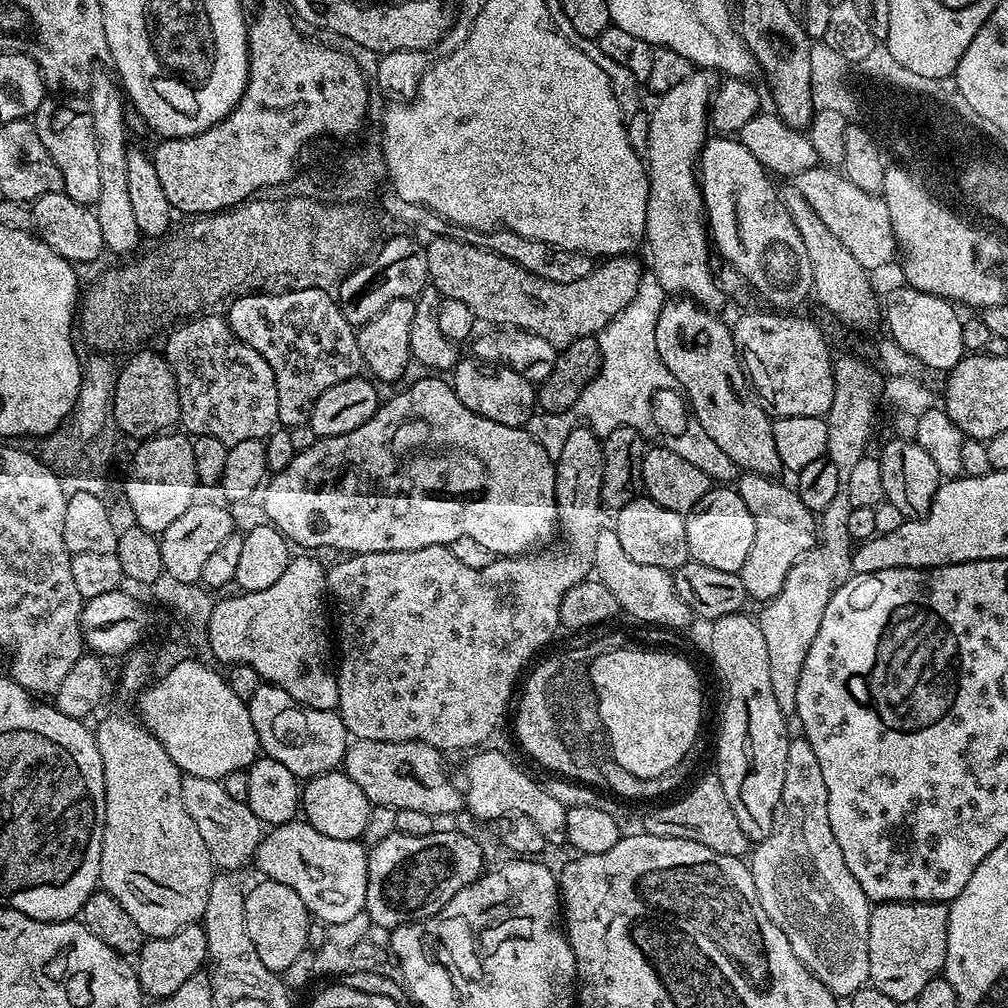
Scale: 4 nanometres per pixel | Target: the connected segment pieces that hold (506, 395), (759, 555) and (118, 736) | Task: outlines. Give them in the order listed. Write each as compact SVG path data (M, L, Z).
M464 358L457 363L450 383L456 389L458 398L467 408L480 416L490 418L490 422L502 422L502 426L524 428L531 421L538 404L538 392L533 381L510 366L496 362L481 362L475 358Z
M744 472L735 481L734 487L756 520L754 542L750 545L750 554L746 554L746 562L740 567L740 577L753 601L767 602L784 588L792 567L817 547L818 520L804 505L795 487L779 479Z
M108 716L100 725L95 725L94 735L104 767L106 798L99 887L122 902L122 907L130 913L130 918L134 918L138 930L142 930L146 938L166 938L186 926L203 921L214 865L206 842L202 842L202 834L198 834L198 826L194 826L194 818L186 814L180 768L170 758L162 742L158 742L156 735L148 731L139 719Z

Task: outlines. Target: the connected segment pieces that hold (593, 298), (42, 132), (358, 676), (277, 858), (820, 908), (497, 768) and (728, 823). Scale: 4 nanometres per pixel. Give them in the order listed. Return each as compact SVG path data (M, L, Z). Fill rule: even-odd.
M436 234L427 241L424 253L428 267L428 279L431 287L441 297L457 299L468 306L475 319L485 320L488 326L507 326L512 330L519 330L524 334L541 336L546 342L557 346L567 346L583 336L596 336L610 321L622 315L636 299L642 283L640 264L632 254L613 256L605 259L604 264L597 267L586 278L578 282L550 282L514 262L510 258L502 258L494 250L490 250L483 243L471 244L468 240L459 240L453 234Z
M45 98L34 113L34 123L46 154L54 158L54 166L62 174L62 191L74 202L95 205L98 198L98 150L94 147L94 126L90 114L83 108L63 104L60 100Z
M573 426L559 456L555 457L556 515L558 517L559 535L564 535L564 540L568 543L568 549L565 552L544 552L541 556L521 554L493 558L490 566L475 568L474 566L466 566L463 562L458 562L458 558L454 558L451 547L435 544L434 546L426 546L422 550L357 552L341 559L344 560L341 564L336 564L333 568L329 567L327 569L326 588L330 593L331 603L332 600L336 603L336 612L334 608L335 619L336 616L340 619L340 648L338 644L338 667L335 669L336 681L338 682L338 715L342 718L349 737L358 740L377 740L378 742L410 742L411 740L417 740L441 750L447 750L447 748L468 748L467 750L472 750L488 742L483 742L483 740L490 739L492 731L499 726L500 719L503 718L504 711L508 708L508 699L512 696L512 687L515 686L516 679L518 679L518 684L522 673L529 667L528 659L539 648L546 647L555 638L556 631L562 628L560 607L563 606L568 591L593 575L594 546L599 542L602 531L602 525L600 525L600 512L602 513L600 495L602 494L603 457L604 449L601 437L597 436L587 426Z
M300 818L291 820L288 824L275 825L269 832L272 833L269 836L267 833L256 847L254 857L254 865L256 864L257 870L261 872L259 874L261 877L282 882L282 886L290 886L290 890L294 890L294 894L302 898L309 913L325 925L348 924L356 915L364 912L369 849L360 840L329 838L327 834L314 830L314 826L310 826Z
M806 738L789 739L786 778L782 786L780 807L772 831L761 840L764 841L757 848L755 845L751 853L750 867L766 914L785 932L793 937L801 936L808 943L808 948L816 955L817 962L832 975L825 975L823 982L836 997L851 997L852 993L869 983L868 931L873 905L862 890L862 886L858 886L854 874L850 874L850 866L846 866L842 846L838 846L838 838L834 838L828 813L826 781L822 778L822 766L818 764L814 746Z
M485 747L476 750L464 764L464 784L462 780L462 795L467 811L472 811L480 820L498 822L511 812L526 814L531 818L538 830L542 830L545 841L549 845L564 844L568 839L566 834L566 814L568 808L552 792L547 792L528 772L523 772L504 752L495 752Z
M719 775L704 776L677 804L661 803L642 824L643 831L662 838L693 840L715 852L744 858L749 855L748 836L744 833L745 821L739 811L732 812L730 797L722 786Z

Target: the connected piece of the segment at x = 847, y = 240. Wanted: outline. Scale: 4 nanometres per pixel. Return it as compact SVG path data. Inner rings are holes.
M817 166L797 173L794 187L798 194L802 194L802 198L806 198L806 202L810 202L810 210L822 218L830 234L834 234L834 238L838 238L838 242L842 242L842 246L846 246L846 250L858 258L863 268L884 268L895 256L897 259L896 235L883 195L854 186L854 182L850 182L843 171L827 166Z

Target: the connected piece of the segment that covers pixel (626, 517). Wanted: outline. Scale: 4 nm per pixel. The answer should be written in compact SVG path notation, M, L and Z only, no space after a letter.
M641 494L626 502L626 506L622 506L622 510L615 513L614 530L618 534L622 550L626 550L627 556L634 558L634 562L642 566L674 570L690 559L684 518L685 513L666 510L666 506L658 506L658 502L654 502L646 494Z

